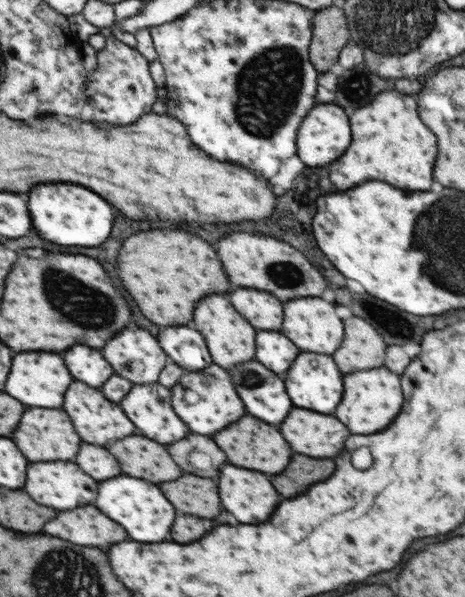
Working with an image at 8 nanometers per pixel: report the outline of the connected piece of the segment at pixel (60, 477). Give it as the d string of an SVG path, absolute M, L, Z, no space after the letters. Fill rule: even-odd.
M41 461L41 463L29 465L29 485L25 485L25 491L35 501L41 501L41 505L45 505L45 507L73 509L79 505L87 505L97 497L97 481L91 479L87 473L83 473L73 463Z

